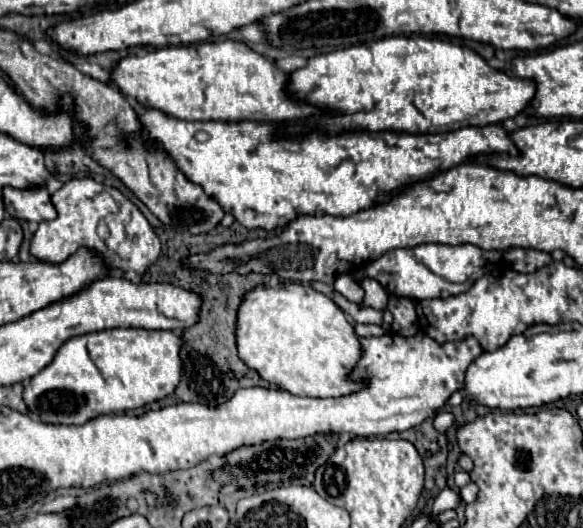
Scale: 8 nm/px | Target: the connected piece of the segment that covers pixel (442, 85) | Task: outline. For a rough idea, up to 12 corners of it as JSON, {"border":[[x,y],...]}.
{"border":[[388,36],[310,58],[292,134],[498,124],[536,82],[472,48]]}

